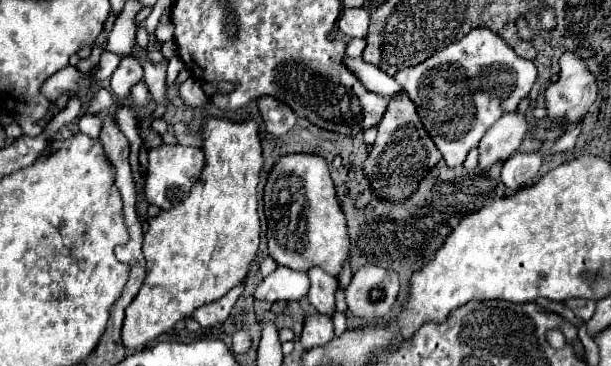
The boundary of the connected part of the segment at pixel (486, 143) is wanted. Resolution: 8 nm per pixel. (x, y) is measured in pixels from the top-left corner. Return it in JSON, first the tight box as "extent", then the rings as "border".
{"extent":[479,111,529,169],"border":[[[517,111],[511,115],[503,115],[481,139],[479,151],[479,169],[489,169],[491,165],[509,159],[521,145],[529,131],[527,117],[519,115]]]}

